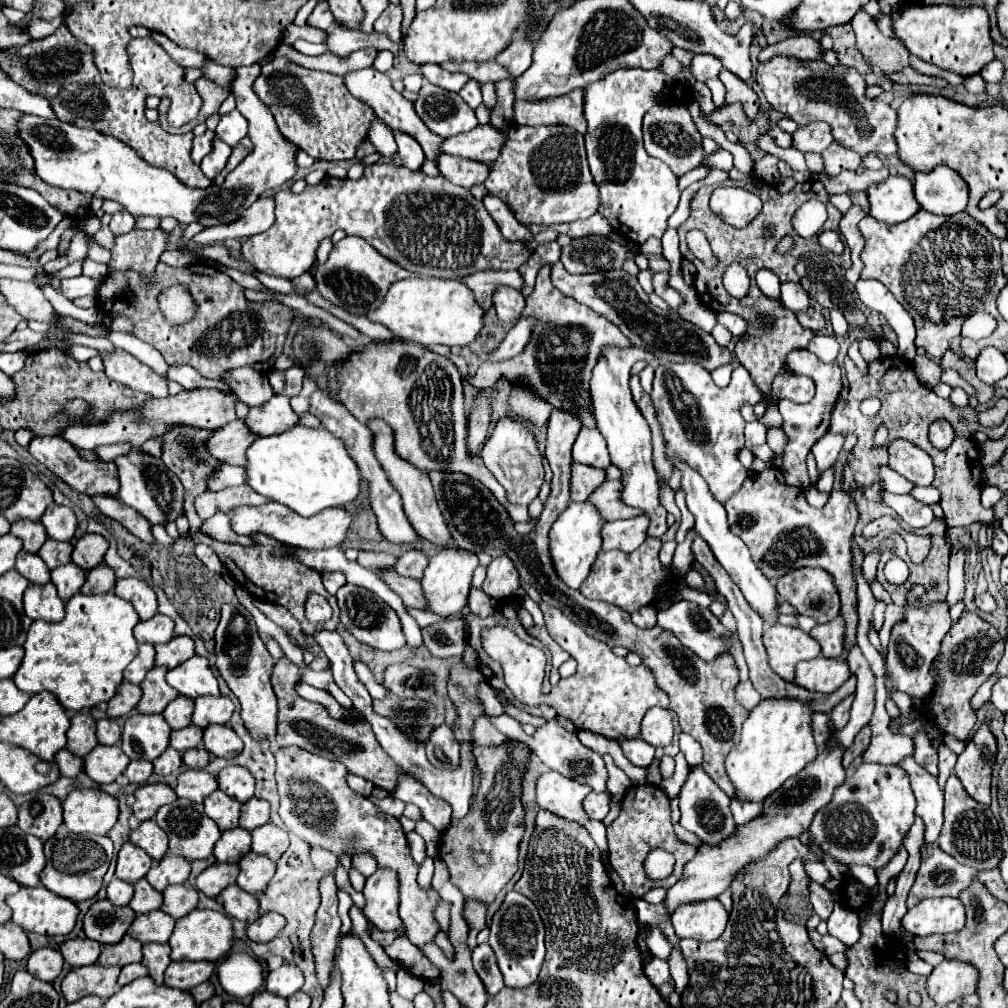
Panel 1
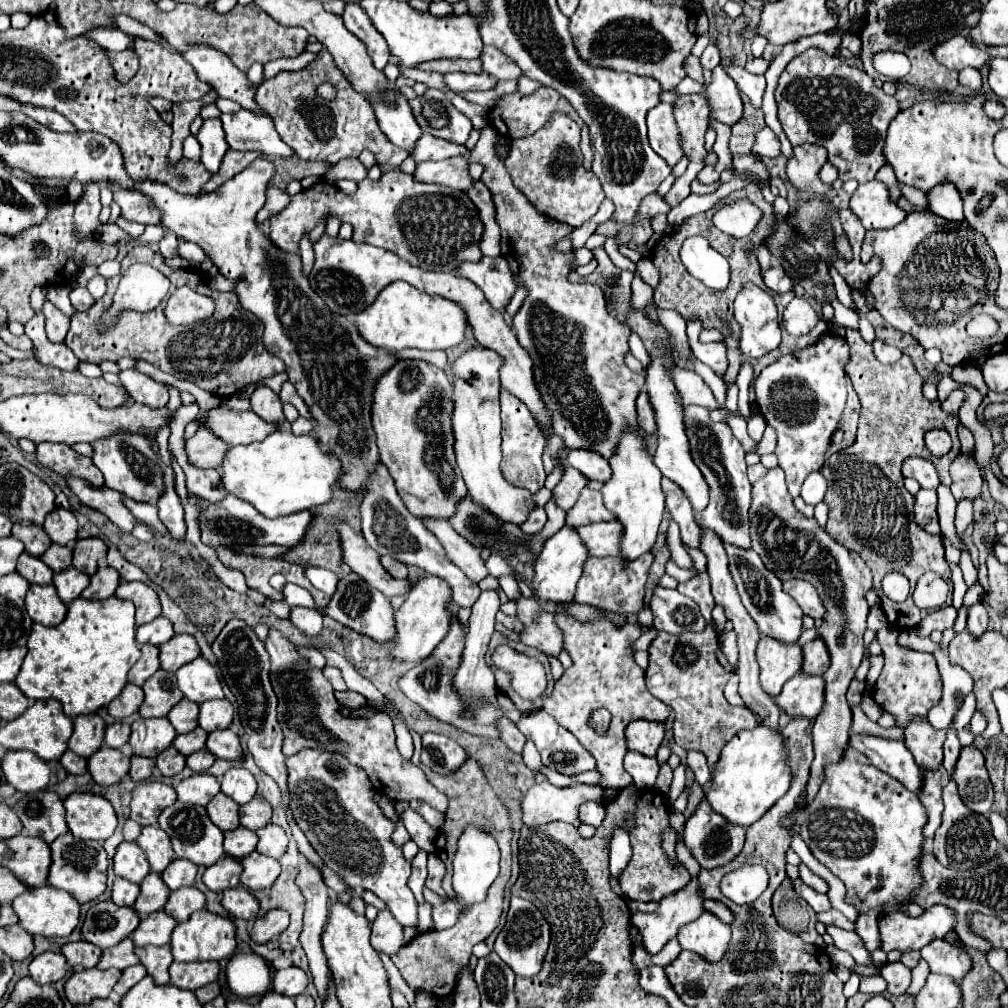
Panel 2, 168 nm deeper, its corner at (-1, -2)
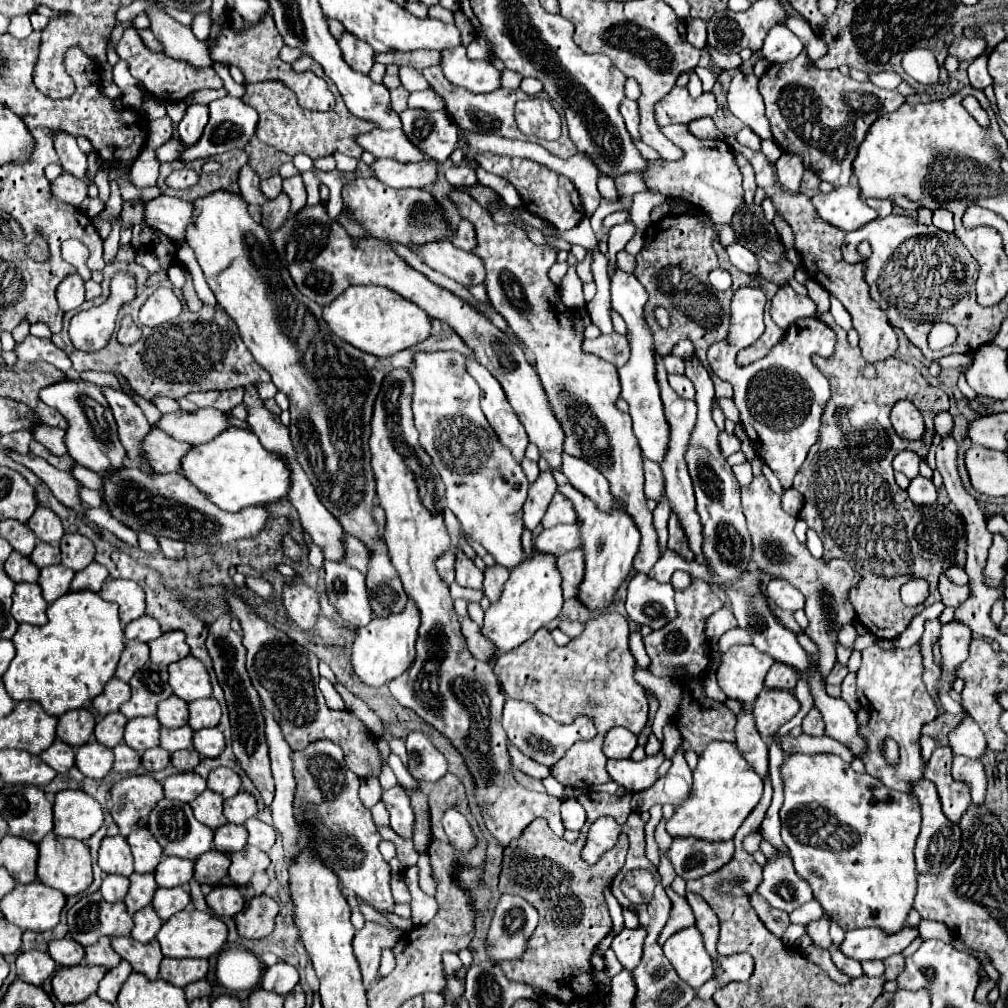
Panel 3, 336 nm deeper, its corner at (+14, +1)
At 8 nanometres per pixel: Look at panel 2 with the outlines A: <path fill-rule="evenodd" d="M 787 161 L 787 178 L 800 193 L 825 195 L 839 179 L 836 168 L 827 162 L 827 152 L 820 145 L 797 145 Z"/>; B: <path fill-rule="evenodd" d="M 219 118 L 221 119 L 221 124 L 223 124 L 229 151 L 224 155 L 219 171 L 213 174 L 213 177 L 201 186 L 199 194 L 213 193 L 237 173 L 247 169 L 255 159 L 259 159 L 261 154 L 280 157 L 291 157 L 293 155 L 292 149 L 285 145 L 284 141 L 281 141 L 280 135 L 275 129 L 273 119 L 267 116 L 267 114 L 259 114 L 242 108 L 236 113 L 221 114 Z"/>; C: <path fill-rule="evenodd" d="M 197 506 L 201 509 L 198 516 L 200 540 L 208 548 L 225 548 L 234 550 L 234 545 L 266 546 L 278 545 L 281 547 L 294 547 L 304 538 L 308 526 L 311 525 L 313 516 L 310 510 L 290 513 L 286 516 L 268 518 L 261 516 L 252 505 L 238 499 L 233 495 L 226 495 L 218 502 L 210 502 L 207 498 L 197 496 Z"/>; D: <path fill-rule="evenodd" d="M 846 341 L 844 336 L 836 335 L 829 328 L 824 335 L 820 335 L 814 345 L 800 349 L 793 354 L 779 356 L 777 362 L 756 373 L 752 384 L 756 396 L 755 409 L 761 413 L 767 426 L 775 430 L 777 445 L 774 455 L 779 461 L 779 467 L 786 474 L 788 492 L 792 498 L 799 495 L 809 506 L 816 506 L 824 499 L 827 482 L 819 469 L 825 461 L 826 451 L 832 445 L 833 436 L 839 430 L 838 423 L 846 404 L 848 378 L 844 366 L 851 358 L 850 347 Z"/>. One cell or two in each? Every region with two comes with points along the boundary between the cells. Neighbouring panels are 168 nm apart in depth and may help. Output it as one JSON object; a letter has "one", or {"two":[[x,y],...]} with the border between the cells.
{"A":{"two":[[826,161],[819,170],[818,177],[830,186]]},"B":{"two":[[229,150],[255,150],[261,153]]},"C":"one","D":{"two":[[818,471],[814,470],[803,481],[800,487],[800,495]]}}

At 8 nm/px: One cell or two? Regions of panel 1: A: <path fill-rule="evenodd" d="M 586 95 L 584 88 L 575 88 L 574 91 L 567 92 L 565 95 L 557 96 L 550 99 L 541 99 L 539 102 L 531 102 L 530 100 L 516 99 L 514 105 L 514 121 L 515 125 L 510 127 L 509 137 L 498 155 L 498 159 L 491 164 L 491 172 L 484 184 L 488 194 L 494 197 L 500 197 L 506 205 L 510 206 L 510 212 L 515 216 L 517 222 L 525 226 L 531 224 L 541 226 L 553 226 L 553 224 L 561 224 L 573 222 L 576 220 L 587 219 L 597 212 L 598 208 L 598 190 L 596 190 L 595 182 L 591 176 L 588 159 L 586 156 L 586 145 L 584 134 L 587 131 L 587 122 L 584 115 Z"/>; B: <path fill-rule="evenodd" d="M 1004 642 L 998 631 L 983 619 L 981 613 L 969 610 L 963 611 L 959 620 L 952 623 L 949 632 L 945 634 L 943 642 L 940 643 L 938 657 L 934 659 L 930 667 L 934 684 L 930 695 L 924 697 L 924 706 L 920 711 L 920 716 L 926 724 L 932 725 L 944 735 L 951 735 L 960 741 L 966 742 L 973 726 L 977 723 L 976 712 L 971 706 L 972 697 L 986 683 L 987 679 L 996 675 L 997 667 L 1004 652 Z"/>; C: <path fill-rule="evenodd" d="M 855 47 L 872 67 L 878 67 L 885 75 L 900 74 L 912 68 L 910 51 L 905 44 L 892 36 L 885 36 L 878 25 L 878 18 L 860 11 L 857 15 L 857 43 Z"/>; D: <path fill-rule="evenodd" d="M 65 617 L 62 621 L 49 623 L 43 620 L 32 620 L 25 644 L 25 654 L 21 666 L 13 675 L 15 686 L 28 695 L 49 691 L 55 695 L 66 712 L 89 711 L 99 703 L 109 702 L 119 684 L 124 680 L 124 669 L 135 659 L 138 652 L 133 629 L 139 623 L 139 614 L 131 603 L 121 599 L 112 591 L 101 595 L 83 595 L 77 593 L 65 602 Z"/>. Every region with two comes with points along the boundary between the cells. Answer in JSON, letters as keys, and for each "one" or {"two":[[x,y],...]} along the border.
{"A":{"two":[[515,124],[566,124],[583,134]]},"B":"one","C":"one","D":"one"}

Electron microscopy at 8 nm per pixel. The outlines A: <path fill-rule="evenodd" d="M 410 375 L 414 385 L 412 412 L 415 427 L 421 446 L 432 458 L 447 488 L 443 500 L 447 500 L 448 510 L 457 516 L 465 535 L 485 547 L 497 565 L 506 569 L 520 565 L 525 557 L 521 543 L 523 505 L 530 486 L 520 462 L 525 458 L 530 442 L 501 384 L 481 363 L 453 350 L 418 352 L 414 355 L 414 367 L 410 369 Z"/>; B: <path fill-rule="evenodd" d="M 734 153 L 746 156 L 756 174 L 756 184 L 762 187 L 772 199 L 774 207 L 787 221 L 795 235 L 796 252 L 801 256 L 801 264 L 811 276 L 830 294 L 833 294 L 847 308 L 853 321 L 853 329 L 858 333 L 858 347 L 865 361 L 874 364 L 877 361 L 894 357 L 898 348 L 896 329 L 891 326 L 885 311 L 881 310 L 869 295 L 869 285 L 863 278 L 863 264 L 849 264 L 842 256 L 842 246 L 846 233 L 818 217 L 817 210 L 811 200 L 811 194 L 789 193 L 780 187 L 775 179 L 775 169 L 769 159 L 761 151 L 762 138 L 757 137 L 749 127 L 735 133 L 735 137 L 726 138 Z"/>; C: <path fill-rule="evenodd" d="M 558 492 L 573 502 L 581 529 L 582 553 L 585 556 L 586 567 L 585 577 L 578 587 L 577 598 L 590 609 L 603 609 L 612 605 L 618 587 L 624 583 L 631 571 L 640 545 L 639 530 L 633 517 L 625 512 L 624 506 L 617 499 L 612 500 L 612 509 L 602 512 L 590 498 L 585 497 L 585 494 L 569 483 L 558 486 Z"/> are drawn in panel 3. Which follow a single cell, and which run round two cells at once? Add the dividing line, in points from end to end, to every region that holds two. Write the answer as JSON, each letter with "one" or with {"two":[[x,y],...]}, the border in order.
{"A":{"two":[[469,358],[465,362],[465,368],[481,392],[481,411],[498,441],[519,463]]},"B":{"two":[[735,137],[749,149],[760,151]]},"C":"one"}

